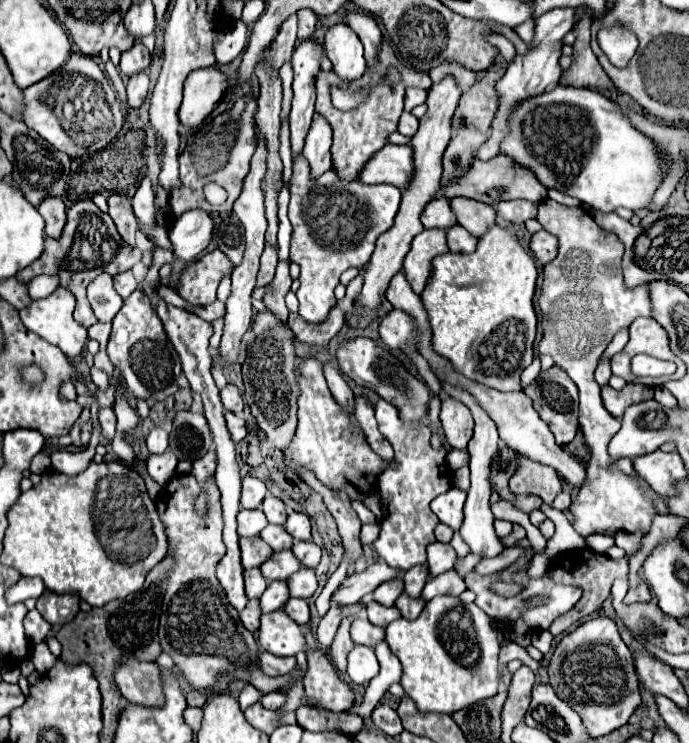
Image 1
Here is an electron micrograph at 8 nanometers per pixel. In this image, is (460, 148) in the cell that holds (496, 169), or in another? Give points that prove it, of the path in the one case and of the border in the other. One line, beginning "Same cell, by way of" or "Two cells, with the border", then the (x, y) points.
Two cells, with the border (442, 187), (448, 186), (451, 182), (454, 182), (455, 180), (462, 179), (462, 177), (466, 175), (466, 173), (471, 169), (472, 161), (476, 159)

